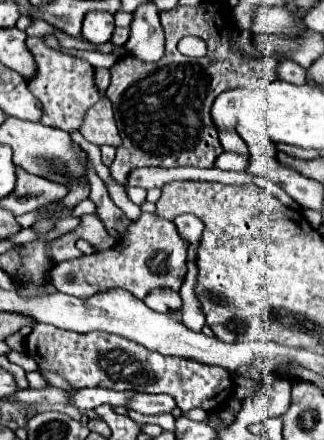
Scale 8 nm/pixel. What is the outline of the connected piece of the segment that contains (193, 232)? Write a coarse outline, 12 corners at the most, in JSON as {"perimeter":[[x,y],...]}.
{"perimeter":[[195,215],[181,217],[181,235],[199,241],[203,223]]}

